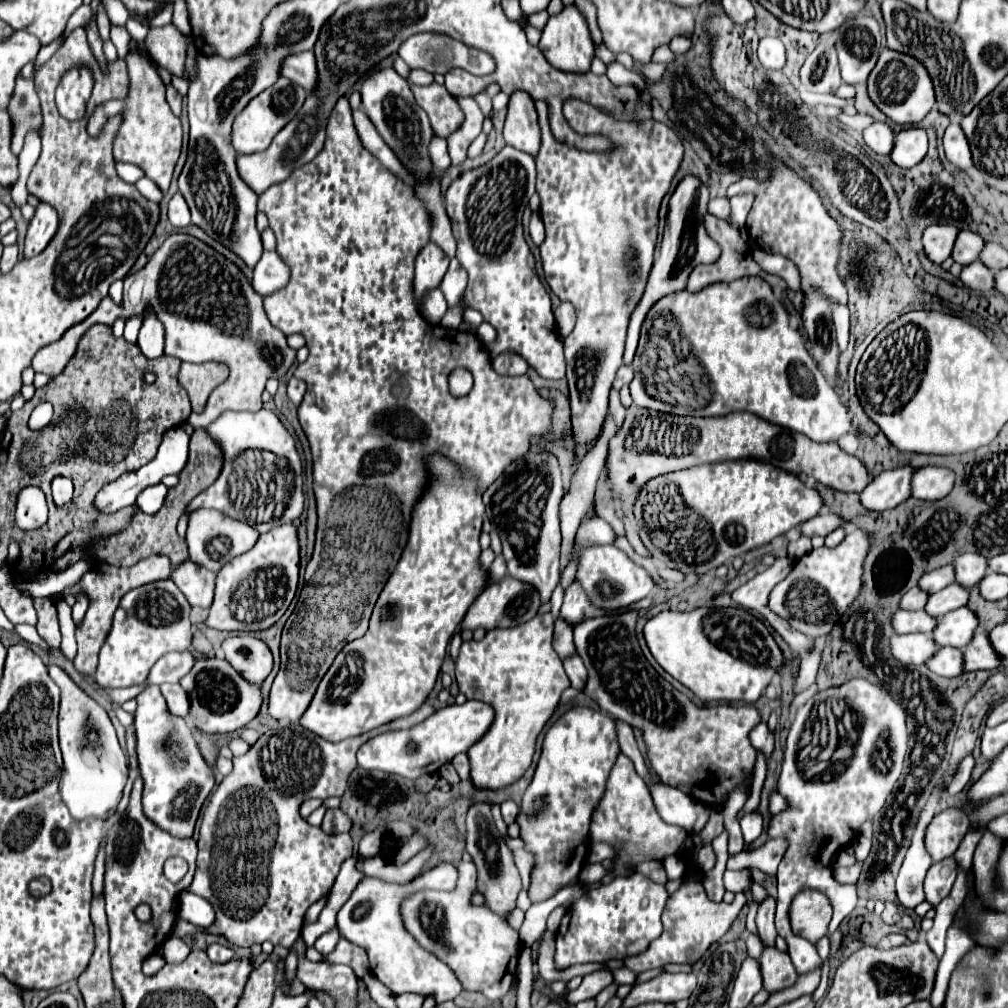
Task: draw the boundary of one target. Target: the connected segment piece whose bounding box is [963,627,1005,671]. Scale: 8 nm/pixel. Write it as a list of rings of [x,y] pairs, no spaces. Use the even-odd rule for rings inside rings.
[[[977,629],[973,641],[965,647],[965,671],[979,671],[979,669],[999,669],[1003,665],[1003,657],[997,657],[989,641],[989,633],[985,629]]]

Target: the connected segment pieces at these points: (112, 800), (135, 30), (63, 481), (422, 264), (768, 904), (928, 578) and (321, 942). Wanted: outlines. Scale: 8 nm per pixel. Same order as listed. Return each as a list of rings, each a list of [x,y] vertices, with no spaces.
[[[49,665],[51,679],[61,687],[59,709],[59,745],[63,753],[63,773],[59,781],[62,802],[75,819],[101,817],[101,821],[119,817],[117,805],[127,782],[127,761],[119,747],[115,729],[107,711],[91,699],[75,681],[59,667]]]
[[[127,21],[127,31],[129,31],[129,35],[133,37],[133,40],[141,42],[142,39],[146,38],[149,27],[142,25],[143,23],[139,23],[139,21]]]
[[[63,476],[55,477],[51,483],[52,497],[57,505],[64,505],[71,501],[74,486],[71,479]]]
[[[427,243],[415,261],[415,295],[421,297],[425,291],[435,289],[449,267],[449,257],[441,253],[439,245]]]
[[[767,897],[765,901],[761,901],[757,911],[757,931],[765,947],[775,947],[777,931],[775,931],[773,917],[775,917],[775,899]]]
[[[945,565],[939,569],[933,569],[931,573],[925,573],[919,579],[919,587],[925,589],[929,595],[937,593],[939,589],[945,589],[945,585],[955,583],[955,573],[953,573],[953,565]]]
[[[331,929],[331,931],[323,933],[323,935],[315,941],[315,949],[325,955],[325,953],[333,951],[333,947],[335,947],[337,941],[339,941],[339,931],[337,931],[337,929]]]

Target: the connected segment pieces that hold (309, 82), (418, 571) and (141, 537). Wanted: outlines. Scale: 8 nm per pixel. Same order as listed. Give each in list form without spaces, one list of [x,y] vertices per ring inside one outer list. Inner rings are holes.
[[[305,51],[305,53],[291,55],[287,61],[283,61],[281,75],[299,83],[307,93],[313,93],[313,87],[317,85],[317,79],[319,79],[315,53]]]
[[[433,455],[429,461],[429,469],[433,471],[433,481],[427,487],[427,493],[413,509],[409,543],[375,603],[369,621],[369,631],[341,649],[331,669],[321,679],[305,717],[301,717],[301,725],[305,729],[317,733],[327,741],[341,741],[347,737],[355,737],[417,711],[425,703],[437,681],[449,639],[463,621],[469,605],[489,585],[489,571],[479,561],[481,555],[479,533],[483,525],[485,507],[481,503],[481,497],[477,495],[477,481],[471,475],[461,477],[461,473],[457,473],[459,469],[449,459],[445,461],[445,457]],[[349,655],[355,655],[361,661],[363,675],[357,687],[351,687],[349,693],[341,695],[337,693],[337,675]]]
[[[195,429],[191,433],[191,445],[189,445],[189,461],[185,465],[185,469],[179,475],[179,485],[169,489],[167,499],[163,503],[163,507],[155,513],[155,515],[147,515],[147,513],[137,513],[137,517],[133,519],[133,523],[109,537],[107,541],[101,541],[97,545],[97,559],[117,565],[117,567],[131,567],[141,559],[147,559],[151,555],[165,555],[171,559],[171,569],[175,569],[177,565],[181,565],[187,559],[187,545],[185,541],[177,535],[177,521],[181,517],[181,513],[187,509],[187,505],[201,493],[205,491],[221,473],[223,469],[223,453],[221,447],[209,437],[207,429]]]

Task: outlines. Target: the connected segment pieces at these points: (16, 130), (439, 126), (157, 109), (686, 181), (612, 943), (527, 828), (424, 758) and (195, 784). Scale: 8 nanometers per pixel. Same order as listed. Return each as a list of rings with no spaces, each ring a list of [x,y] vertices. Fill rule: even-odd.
[[[17,79],[15,91],[9,101],[9,115],[13,125],[11,137],[11,151],[19,155],[23,149],[23,137],[29,129],[39,129],[41,113],[39,113],[39,99],[33,89],[33,79]]]
[[[431,83],[425,87],[411,85],[417,105],[429,115],[431,127],[435,135],[449,137],[463,125],[463,111],[459,109],[455,97],[439,83]]]
[[[129,53],[125,57],[125,61],[129,67],[129,95],[127,95],[127,99],[107,101],[105,105],[97,105],[97,109],[87,117],[87,133],[91,137],[99,137],[107,117],[123,113],[123,125],[119,127],[119,133],[113,143],[115,161],[127,161],[127,163],[139,165],[145,171],[145,175],[151,181],[155,181],[157,187],[165,193],[169,189],[173,169],[179,159],[183,129],[181,129],[179,119],[169,111],[169,105],[165,101],[165,83],[159,81],[155,67],[147,59],[139,57],[137,53]]]
[[[685,175],[679,181],[679,185],[675,187],[673,195],[671,195],[659,255],[655,257],[655,263],[653,263],[651,275],[649,275],[649,283],[645,287],[645,293],[643,293],[641,301],[639,301],[637,309],[631,315],[631,323],[629,323],[629,331],[627,331],[627,343],[625,343],[625,357],[623,357],[623,361],[627,365],[633,361],[637,341],[639,341],[639,329],[641,329],[641,323],[643,323],[647,311],[651,309],[651,305],[657,299],[661,299],[663,295],[685,289],[687,277],[689,277],[689,273],[693,271],[695,265],[713,263],[719,257],[719,245],[709,237],[709,233],[705,229],[705,215],[707,215],[707,187],[695,175]]]
[[[641,873],[631,877],[615,877],[607,885],[599,885],[583,895],[571,909],[567,909],[557,929],[555,963],[559,969],[577,963],[607,959],[623,959],[647,949],[649,941],[661,935],[661,911],[667,901],[663,885],[653,883]]]
[[[575,707],[567,711],[551,729],[547,731],[543,739],[543,751],[541,759],[537,763],[535,775],[531,785],[527,787],[517,823],[519,823],[519,839],[525,843],[525,851],[533,853],[533,865],[531,865],[531,887],[529,887],[529,899],[533,903],[545,901],[553,897],[559,889],[567,887],[569,883],[575,883],[579,877],[579,871],[587,859],[589,853],[589,825],[593,819],[593,809],[597,809],[603,793],[605,793],[605,781],[609,777],[609,769],[613,769],[617,757],[621,753],[619,739],[617,739],[617,725],[615,719],[609,715],[603,715],[599,711],[593,711],[589,707]]]
[[[465,701],[463,705],[447,705],[435,711],[429,719],[407,731],[391,731],[369,739],[357,751],[357,763],[363,769],[377,769],[407,779],[417,779],[423,773],[437,773],[443,763],[451,761],[459,753],[467,753],[493,725],[495,711],[483,701]]]
[[[147,685],[137,697],[137,711],[135,711],[135,731],[137,731],[137,757],[139,757],[139,769],[141,777],[145,781],[143,789],[143,811],[145,815],[157,823],[161,829],[169,831],[175,837],[191,837],[193,827],[199,815],[201,805],[209,797],[215,777],[213,769],[203,761],[203,757],[197,753],[197,745],[193,741],[191,729],[181,717],[173,717],[167,709],[167,703],[161,695],[161,689],[157,685]]]

